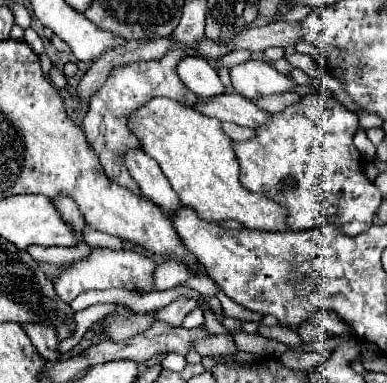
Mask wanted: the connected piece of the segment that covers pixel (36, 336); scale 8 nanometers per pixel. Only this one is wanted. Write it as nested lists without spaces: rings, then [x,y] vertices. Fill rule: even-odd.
[[[26,322],[22,324],[24,332],[30,336],[32,344],[36,346],[36,350],[46,358],[46,360],[56,360],[58,358],[58,340],[56,340],[56,330],[52,326],[46,324],[38,324],[38,322]]]

